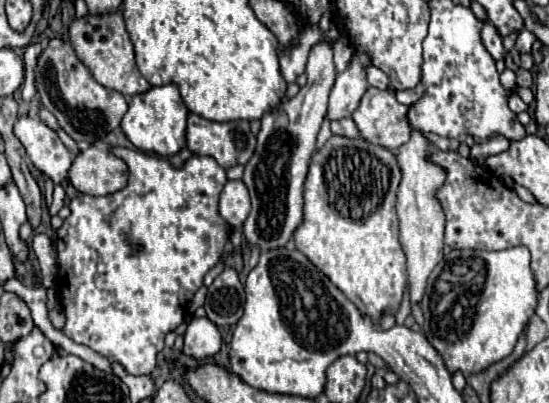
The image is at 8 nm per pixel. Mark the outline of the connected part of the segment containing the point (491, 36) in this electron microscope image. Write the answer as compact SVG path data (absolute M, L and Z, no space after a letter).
M482 22L480 34L482 34L482 44L484 44L486 50L492 54L492 58L494 58L494 60L500 60L504 48L502 48L502 38L500 38L500 34L496 32L496 28L494 28L490 22Z

